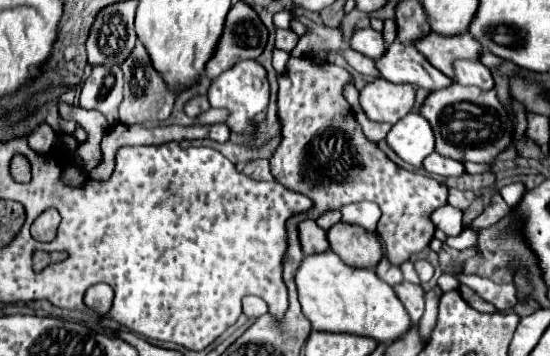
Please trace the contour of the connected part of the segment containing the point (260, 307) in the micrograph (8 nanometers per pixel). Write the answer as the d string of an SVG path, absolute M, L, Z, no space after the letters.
M246 297L242 301L242 309L244 309L244 315L254 319L262 317L264 313L268 313L268 305L260 297Z

